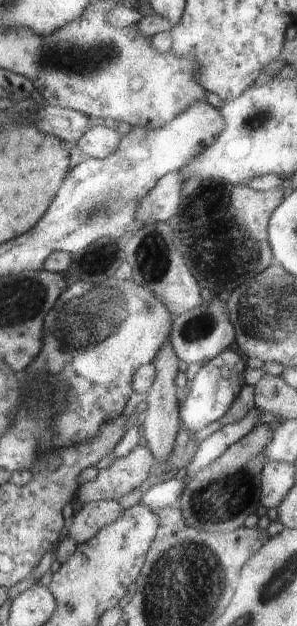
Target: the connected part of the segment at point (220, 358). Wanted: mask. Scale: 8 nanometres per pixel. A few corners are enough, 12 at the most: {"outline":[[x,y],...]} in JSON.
{"outline":[[227,349],[201,368],[179,400],[197,433],[220,420],[245,384],[246,362]]}

